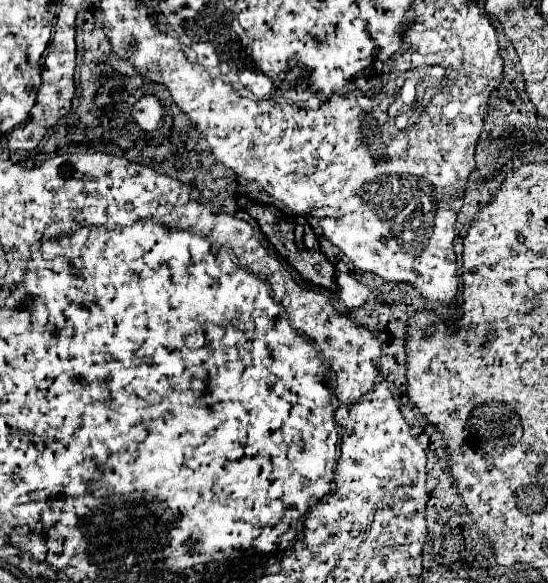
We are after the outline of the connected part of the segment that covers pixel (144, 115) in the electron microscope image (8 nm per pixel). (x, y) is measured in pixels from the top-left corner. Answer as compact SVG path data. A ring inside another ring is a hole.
M143 96L135 106L133 106L133 120L135 124L145 130L145 132L151 132L157 128L159 120L163 116L163 110L161 110L161 102L153 96Z

